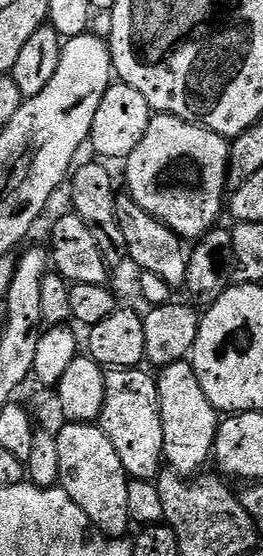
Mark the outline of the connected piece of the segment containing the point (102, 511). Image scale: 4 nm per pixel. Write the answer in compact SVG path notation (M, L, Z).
M64 422L62 426L63 428L55 435L60 462L58 486L75 502L77 509L81 509L85 517L89 517L91 526L100 535L106 535L108 539L124 538L128 534L127 527L132 526L129 517L129 476L125 465L121 465L121 457L117 457L117 449L113 449L113 441L109 441L103 428L95 423Z

